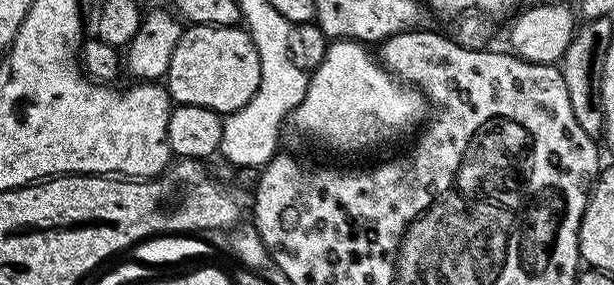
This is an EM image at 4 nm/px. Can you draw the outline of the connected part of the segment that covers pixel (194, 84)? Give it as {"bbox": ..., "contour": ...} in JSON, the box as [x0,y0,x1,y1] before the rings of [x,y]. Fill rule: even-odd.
{"bbox":[165,24,261,114],"contour":[[[197,24],[188,27],[173,50],[165,87],[175,104],[205,106],[220,114],[236,112],[253,94],[261,82],[261,62],[242,27],[221,28],[217,24]]]}

